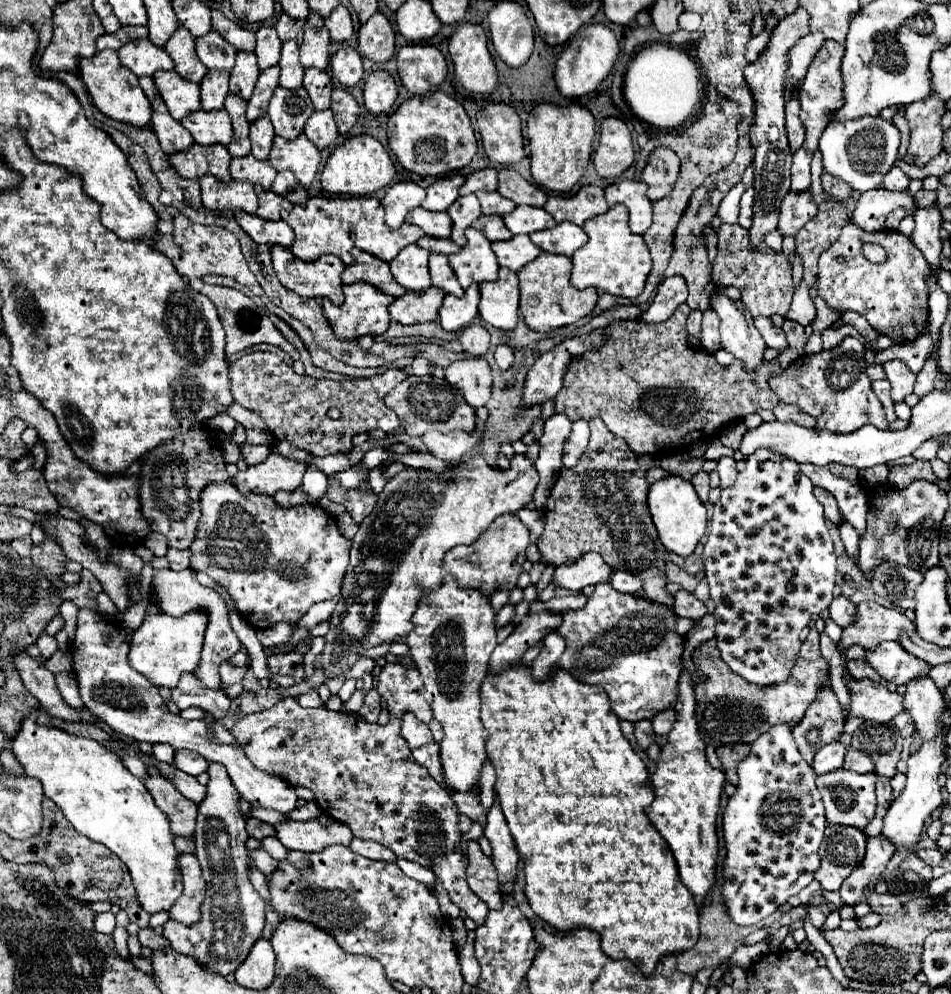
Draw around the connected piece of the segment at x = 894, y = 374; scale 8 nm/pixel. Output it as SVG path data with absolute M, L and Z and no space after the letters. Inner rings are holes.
M889 360L883 364L887 380L891 382L891 398L893 402L903 402L907 394L913 392L915 374L911 374L903 360Z

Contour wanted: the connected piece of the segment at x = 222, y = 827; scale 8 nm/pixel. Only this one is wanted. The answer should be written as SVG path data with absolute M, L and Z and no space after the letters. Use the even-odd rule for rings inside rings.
M209 762L207 774L207 794L205 800L199 802L195 832L195 856L201 862L203 878L207 882L201 922L197 922L197 926L181 926L181 922L169 920L163 926L163 936L179 954L189 954L191 958L197 958L201 966L209 966L209 970L227 976L241 966L253 944L261 938L265 926L265 902L249 880L249 856L245 846L249 838L247 816L241 812L239 794L229 780L225 766L219 762Z

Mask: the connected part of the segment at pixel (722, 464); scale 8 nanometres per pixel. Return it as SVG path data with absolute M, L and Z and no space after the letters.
M719 458L717 460L717 472L721 476L721 488L733 486L737 478L737 468L735 468L735 458Z

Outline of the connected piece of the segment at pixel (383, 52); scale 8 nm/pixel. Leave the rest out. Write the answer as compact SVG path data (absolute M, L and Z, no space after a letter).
M377 12L359 30L359 52L375 64L387 62L395 54L395 32L389 20Z

